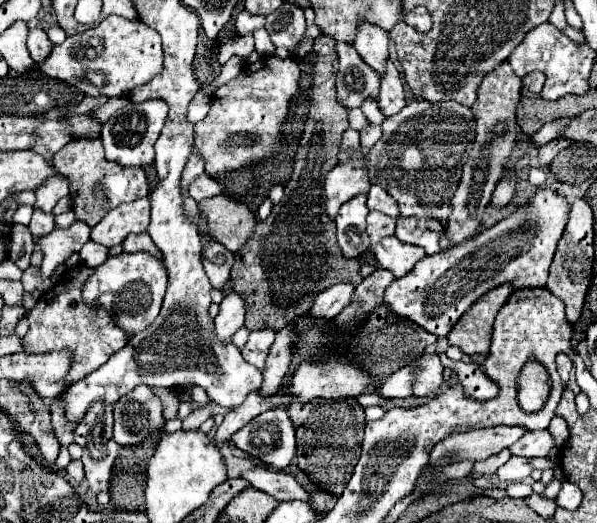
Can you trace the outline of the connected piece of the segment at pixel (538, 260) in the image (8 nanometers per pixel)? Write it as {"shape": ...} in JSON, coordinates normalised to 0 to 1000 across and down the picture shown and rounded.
{"shape":[[[899,365],[883,396],[812,438],[799,457],[776,461],[732,488],[709,491],[692,518],[662,533],[642,568],[642,587],[665,598],[712,633],[745,644],[762,618],[789,591],[796,576],[816,556],[853,541],[859,556],[913,549],[920,533],[920,511],[933,461],[950,426],[953,388],[923,365]]]}

